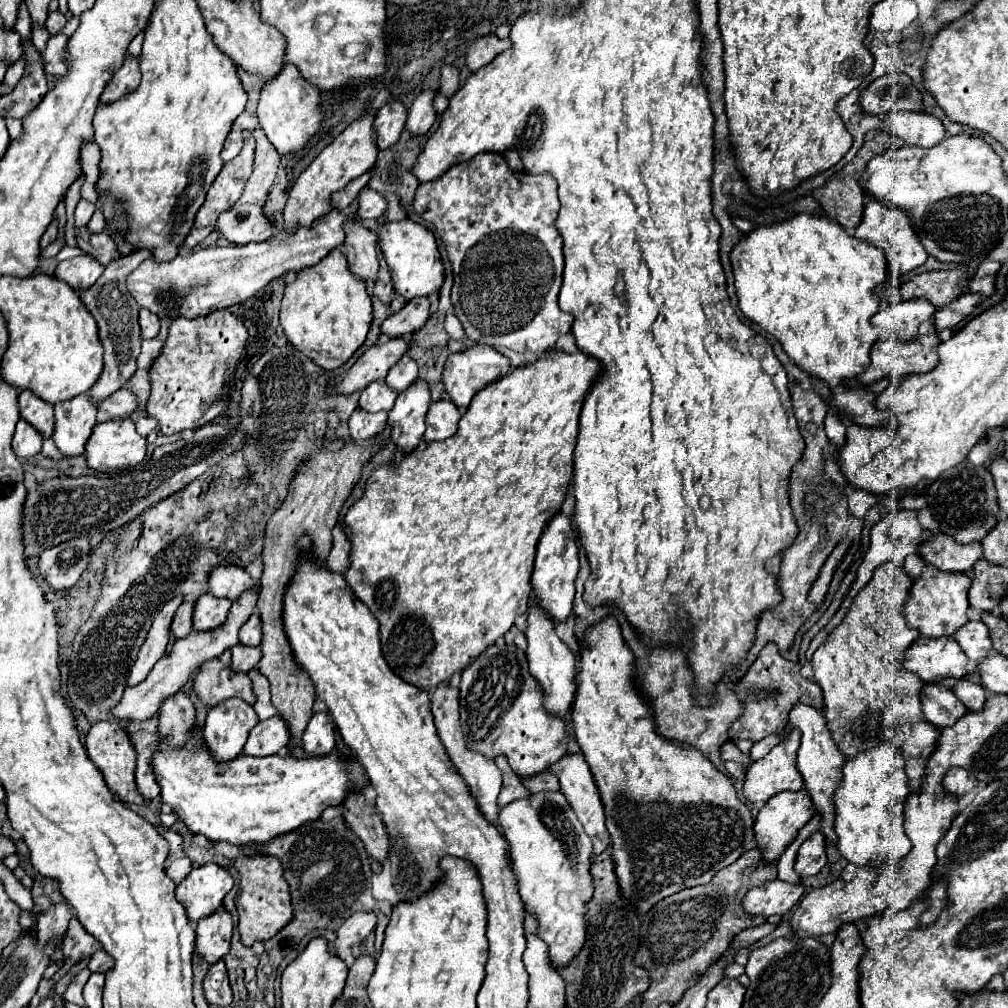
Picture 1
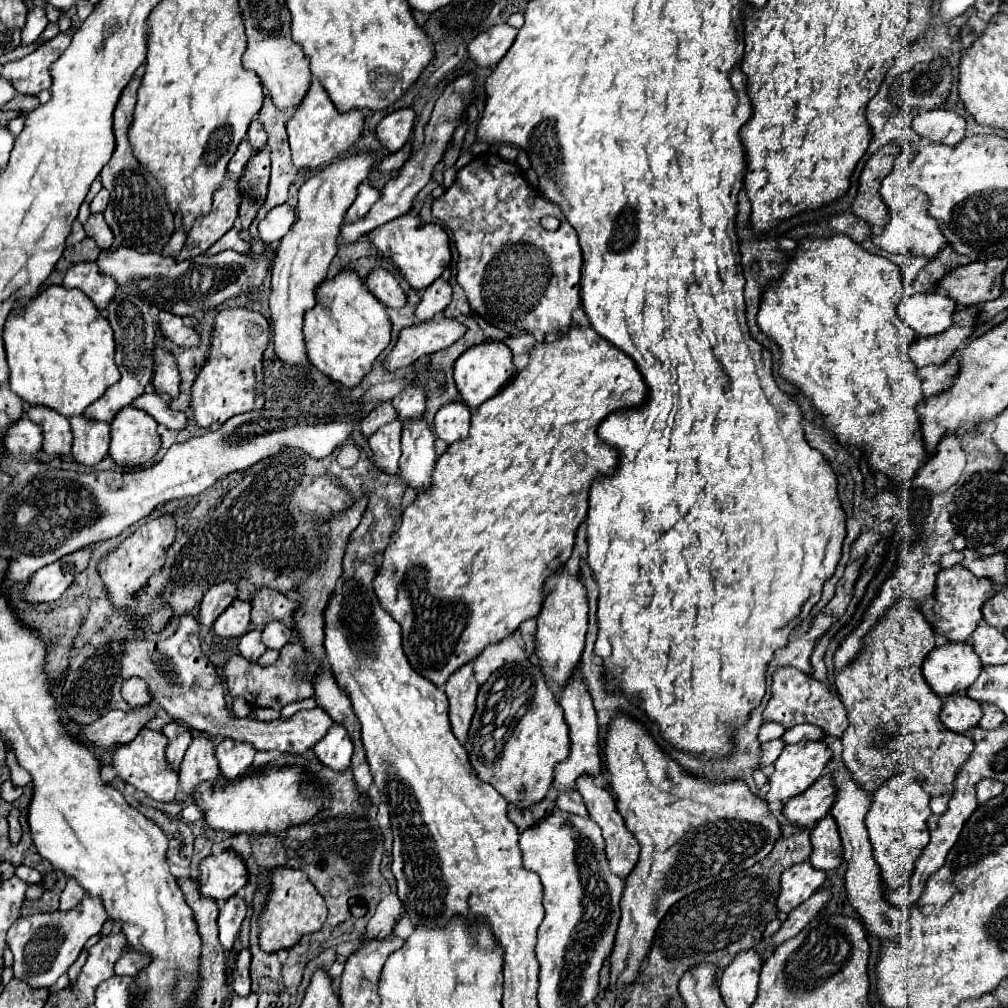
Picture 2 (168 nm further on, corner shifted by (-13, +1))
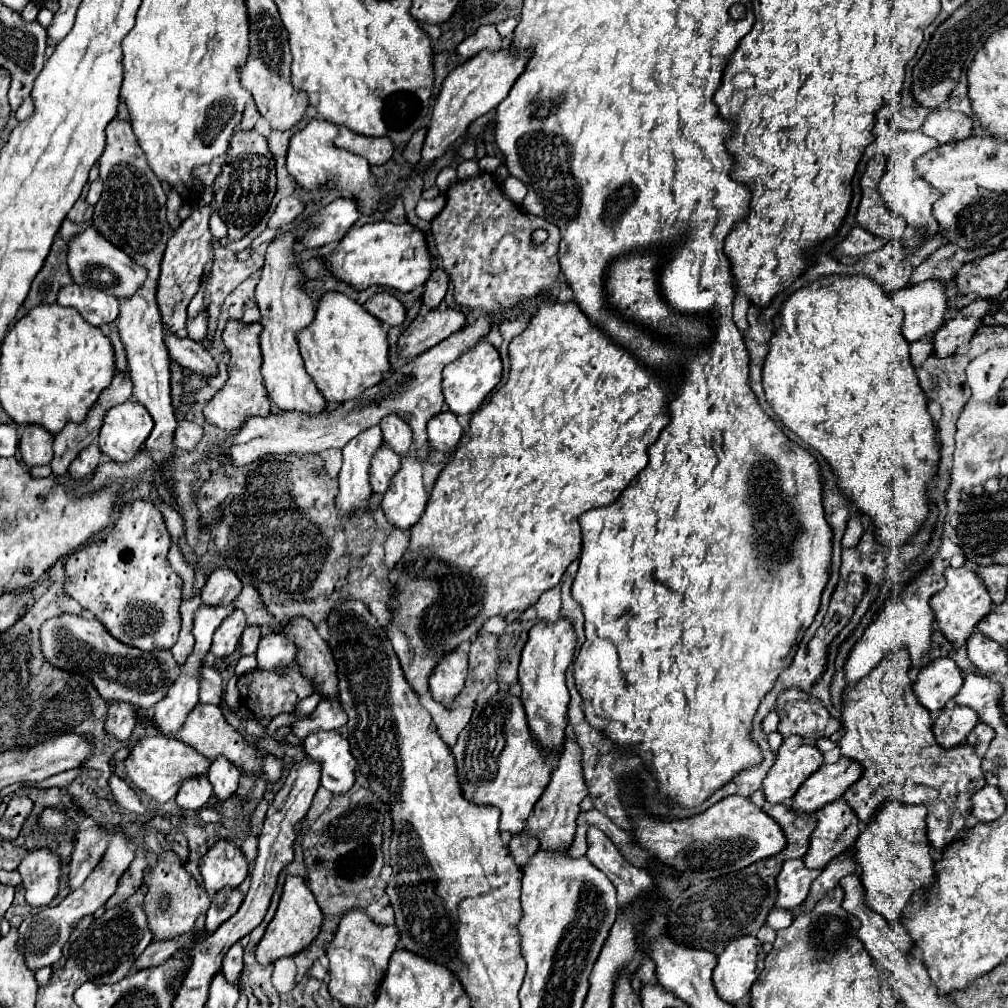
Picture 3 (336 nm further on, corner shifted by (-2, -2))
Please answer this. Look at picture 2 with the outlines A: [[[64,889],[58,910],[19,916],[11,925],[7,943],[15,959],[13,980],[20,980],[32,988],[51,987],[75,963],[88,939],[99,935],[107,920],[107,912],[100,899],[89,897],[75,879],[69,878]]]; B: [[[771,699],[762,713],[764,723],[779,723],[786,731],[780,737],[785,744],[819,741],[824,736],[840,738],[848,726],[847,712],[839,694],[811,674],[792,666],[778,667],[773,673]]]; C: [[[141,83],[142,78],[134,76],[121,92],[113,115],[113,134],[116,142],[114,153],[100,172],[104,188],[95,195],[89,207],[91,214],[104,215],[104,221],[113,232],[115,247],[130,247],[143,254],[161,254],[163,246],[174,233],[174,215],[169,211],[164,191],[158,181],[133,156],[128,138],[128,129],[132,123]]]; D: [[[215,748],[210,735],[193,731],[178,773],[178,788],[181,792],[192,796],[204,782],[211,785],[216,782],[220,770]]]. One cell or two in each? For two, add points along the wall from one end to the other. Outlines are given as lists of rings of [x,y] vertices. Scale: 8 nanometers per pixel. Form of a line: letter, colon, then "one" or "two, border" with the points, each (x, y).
A: two, border (86, 894), (75, 906), (68, 910), (58, 910)
B: two, border (786, 730), (790, 726), (799, 723), (810, 723), (815, 724), (824, 735)
C: two, border (104, 187), (109, 196), (103, 213)
D: one

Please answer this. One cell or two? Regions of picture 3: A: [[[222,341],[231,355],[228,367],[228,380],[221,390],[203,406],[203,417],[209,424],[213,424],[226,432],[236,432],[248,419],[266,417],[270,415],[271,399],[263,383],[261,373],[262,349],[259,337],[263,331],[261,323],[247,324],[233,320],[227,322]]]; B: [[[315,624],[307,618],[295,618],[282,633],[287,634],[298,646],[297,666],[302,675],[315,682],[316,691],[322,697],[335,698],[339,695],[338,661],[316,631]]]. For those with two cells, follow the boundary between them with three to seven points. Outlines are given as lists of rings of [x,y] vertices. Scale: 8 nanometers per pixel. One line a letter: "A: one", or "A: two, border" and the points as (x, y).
A: one
B: one

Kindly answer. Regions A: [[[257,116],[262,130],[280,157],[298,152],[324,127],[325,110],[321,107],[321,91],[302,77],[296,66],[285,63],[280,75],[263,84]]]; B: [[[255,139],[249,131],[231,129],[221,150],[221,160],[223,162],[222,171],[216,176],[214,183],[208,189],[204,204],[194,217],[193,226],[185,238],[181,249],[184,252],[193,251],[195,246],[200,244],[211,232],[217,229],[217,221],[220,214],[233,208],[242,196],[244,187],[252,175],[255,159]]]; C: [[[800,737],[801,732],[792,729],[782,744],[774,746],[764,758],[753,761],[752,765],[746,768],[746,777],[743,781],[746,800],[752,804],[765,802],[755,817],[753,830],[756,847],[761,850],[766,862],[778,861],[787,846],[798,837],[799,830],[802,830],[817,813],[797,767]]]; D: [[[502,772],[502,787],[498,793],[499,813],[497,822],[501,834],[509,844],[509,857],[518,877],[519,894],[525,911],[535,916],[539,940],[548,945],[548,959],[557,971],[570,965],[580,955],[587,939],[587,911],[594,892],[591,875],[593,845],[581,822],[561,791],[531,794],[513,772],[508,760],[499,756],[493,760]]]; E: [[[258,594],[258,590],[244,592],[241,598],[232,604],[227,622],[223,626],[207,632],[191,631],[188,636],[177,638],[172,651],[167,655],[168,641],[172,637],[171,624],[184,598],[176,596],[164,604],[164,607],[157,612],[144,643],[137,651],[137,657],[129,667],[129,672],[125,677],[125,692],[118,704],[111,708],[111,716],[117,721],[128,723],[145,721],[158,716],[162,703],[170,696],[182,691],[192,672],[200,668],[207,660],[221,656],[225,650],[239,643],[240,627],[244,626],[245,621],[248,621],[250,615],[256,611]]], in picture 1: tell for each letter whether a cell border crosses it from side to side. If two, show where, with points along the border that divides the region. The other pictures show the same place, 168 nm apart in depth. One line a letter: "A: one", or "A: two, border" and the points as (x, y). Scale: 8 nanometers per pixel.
A: one
B: two, border (241, 131), (241, 148), (231, 160), (223, 163)
C: two, border (804, 789), (785, 790), (775, 793), (765, 803)
D: two, border (531, 794), (515, 799), (499, 809)
E: two, border (165, 655), (147, 673), (146, 678), (142, 682), (125, 688)

